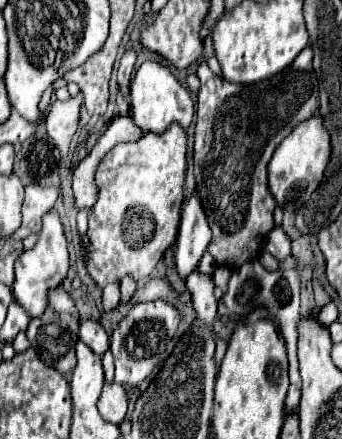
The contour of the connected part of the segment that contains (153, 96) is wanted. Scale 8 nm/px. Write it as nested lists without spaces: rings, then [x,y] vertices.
[[[144,61],[140,69],[134,73],[130,81],[130,119],[146,133],[162,133],[164,131],[164,119],[170,123],[180,123],[184,129],[192,123],[194,117],[194,101],[190,97],[190,91],[180,85],[180,81],[158,61]]]

